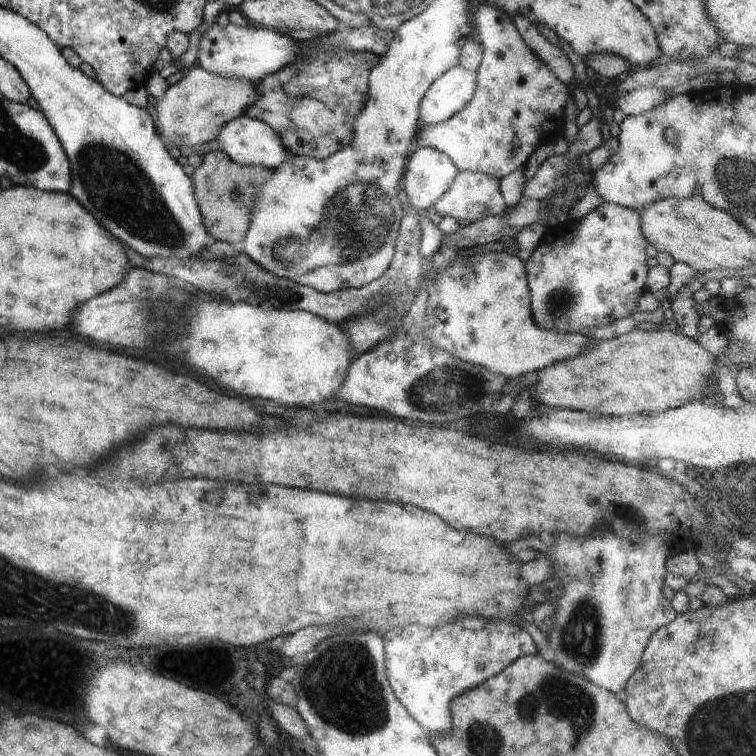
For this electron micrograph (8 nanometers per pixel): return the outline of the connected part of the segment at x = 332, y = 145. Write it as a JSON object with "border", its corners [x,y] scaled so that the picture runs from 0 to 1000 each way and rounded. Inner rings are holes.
{"border":[[[403,65],[386,87],[377,87],[370,95],[356,98],[337,111],[344,132],[329,140],[323,153],[358,167],[384,205],[429,212],[467,188],[468,160],[485,134],[488,98],[500,85],[500,78],[491,70]],[[381,119],[386,119],[384,124],[389,127],[381,127]]]}

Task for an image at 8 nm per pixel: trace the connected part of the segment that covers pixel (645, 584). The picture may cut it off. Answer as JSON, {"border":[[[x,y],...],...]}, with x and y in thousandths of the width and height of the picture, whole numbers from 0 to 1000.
{"border":[[[810,702],[788,706],[780,712],[741,709],[730,738],[741,751],[741,762],[751,762],[749,783],[737,791],[735,825],[728,839],[728,857],[733,862],[733,878],[778,897],[783,905],[807,915],[827,913],[831,898],[847,881],[848,870],[858,844],[866,833],[894,817],[886,794],[876,784],[878,761],[882,758],[880,739],[884,724],[872,710],[829,713],[812,709]]]}

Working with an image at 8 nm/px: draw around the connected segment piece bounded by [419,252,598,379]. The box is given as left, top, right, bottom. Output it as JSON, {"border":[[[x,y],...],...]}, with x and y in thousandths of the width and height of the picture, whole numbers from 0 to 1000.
{"border":[[[648,333],[639,336],[636,341],[624,340],[618,344],[619,352],[614,349],[614,341],[603,341],[601,349],[586,360],[569,386],[560,439],[554,440],[560,450],[569,452],[569,459],[579,456],[581,462],[623,483],[639,484],[653,495],[665,495],[672,501],[680,501],[690,495],[716,491],[749,475],[758,475],[775,464],[782,452],[791,452],[770,440],[721,438],[708,426],[702,414],[694,349],[683,336]]]}

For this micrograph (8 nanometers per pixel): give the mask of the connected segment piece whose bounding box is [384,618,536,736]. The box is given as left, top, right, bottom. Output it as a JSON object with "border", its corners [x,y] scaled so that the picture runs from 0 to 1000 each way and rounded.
{"border":[[[614,817],[585,831],[561,831],[553,825],[521,831],[508,839],[511,849],[511,892],[513,902],[542,947],[567,974],[594,967],[598,960],[595,927],[604,918],[636,906],[643,898],[664,889],[672,878],[696,865],[709,865],[709,854],[698,836],[672,823],[640,823],[632,817]]]}

